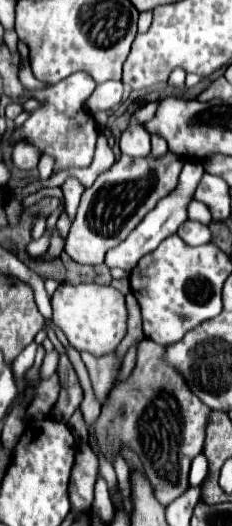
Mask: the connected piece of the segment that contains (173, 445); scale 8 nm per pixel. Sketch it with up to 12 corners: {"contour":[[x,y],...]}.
{"contour":[[141,341],[95,433],[129,445],[161,505],[189,489],[211,409]]}

